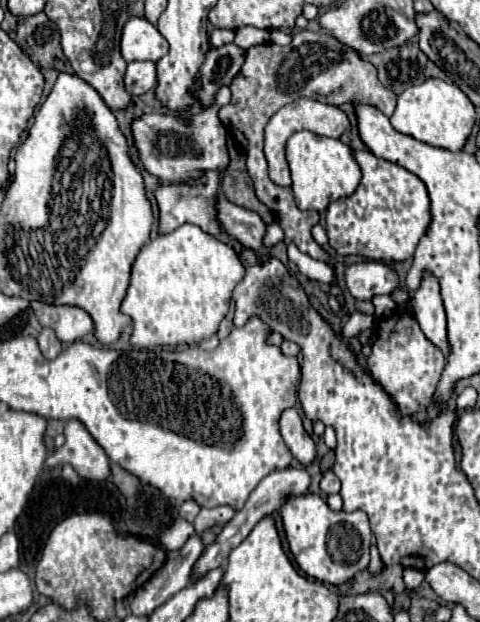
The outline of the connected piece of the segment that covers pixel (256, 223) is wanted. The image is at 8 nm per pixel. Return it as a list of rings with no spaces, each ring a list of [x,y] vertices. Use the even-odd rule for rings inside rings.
[[[218,195],[218,219],[222,227],[238,243],[250,249],[262,249],[262,239],[266,235],[266,223],[258,213],[238,207],[232,201],[226,201],[224,195]]]

